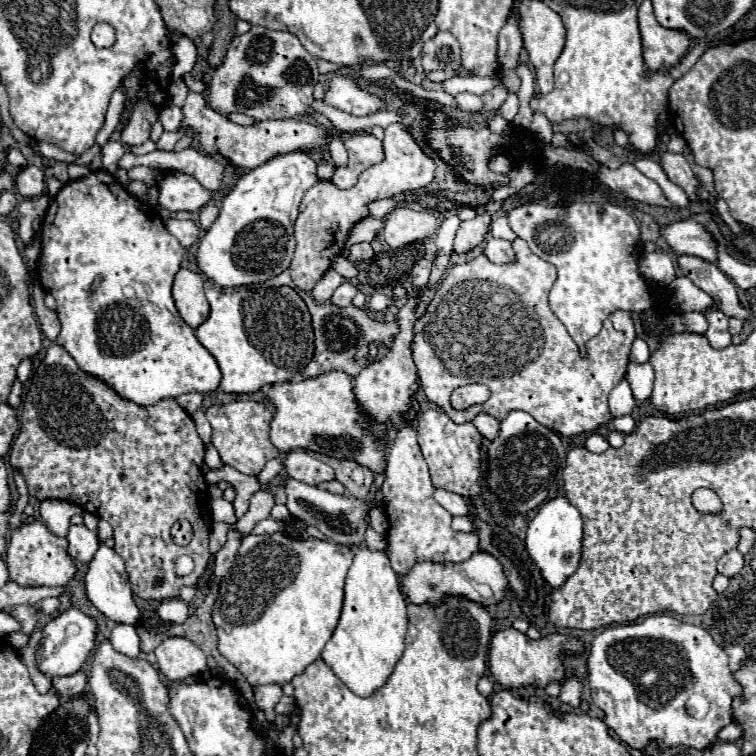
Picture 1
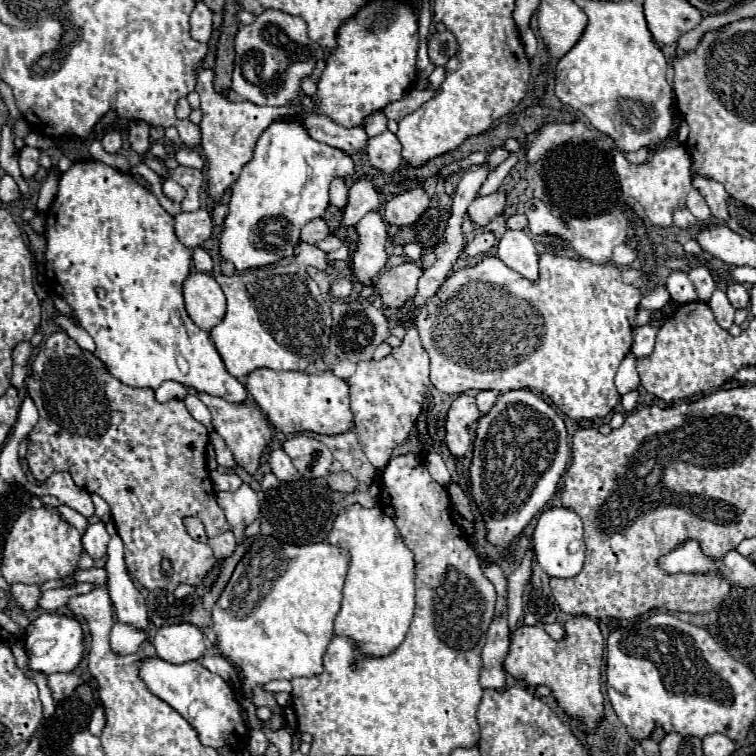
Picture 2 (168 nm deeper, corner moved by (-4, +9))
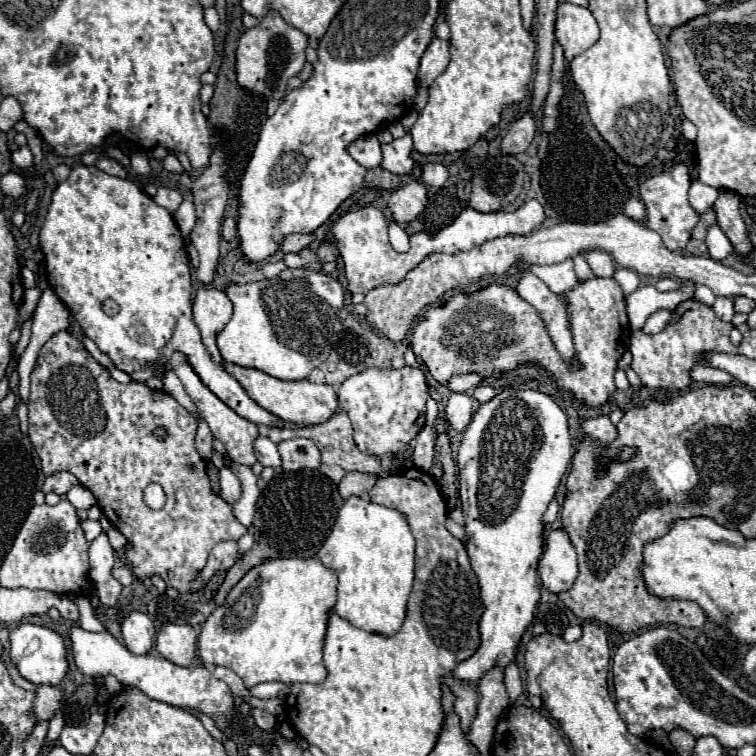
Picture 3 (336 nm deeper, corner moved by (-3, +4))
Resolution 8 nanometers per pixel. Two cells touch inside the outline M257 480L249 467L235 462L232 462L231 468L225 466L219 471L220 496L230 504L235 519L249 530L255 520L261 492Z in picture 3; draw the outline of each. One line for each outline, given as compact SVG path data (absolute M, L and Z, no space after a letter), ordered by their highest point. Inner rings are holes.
M232 462L230 469L232 469L236 477L238 477L242 489L239 499L230 503L230 507L235 519L250 530L255 520L256 504L261 492L257 485L258 478L246 465Z
M225 466L219 471L220 496L226 503L233 503L239 499L242 489L241 484L234 471Z

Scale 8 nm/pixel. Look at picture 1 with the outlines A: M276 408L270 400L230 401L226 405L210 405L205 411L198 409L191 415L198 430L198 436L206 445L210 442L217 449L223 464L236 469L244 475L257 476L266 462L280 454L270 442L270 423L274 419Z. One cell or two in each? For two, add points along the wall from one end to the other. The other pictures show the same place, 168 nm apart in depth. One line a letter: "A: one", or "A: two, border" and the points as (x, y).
A: two, border (205, 411), (205, 416), (211, 427), (211, 441)

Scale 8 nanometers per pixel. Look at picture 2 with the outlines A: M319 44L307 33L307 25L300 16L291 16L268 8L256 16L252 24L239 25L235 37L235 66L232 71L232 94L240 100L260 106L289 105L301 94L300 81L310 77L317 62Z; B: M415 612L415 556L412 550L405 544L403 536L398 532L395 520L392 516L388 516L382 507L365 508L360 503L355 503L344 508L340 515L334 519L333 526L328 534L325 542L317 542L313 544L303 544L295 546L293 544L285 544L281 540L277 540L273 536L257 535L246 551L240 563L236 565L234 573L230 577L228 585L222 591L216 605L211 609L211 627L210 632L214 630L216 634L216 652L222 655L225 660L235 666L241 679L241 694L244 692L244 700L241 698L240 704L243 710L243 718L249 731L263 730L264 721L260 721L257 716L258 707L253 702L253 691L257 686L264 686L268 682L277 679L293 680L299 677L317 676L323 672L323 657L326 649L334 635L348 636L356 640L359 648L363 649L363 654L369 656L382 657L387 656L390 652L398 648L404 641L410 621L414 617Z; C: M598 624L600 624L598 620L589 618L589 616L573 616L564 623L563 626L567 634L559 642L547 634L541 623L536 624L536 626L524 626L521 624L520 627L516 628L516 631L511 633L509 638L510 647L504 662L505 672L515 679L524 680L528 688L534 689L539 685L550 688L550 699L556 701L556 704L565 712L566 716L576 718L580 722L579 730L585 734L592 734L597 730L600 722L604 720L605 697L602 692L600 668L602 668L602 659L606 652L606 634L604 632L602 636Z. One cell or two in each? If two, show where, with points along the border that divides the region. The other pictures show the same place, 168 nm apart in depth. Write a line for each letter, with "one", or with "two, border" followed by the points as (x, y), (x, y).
A: one
B: two, border (326, 542), (341, 547), (348, 554), (340, 606), (333, 624), (333, 632), (335, 634)
C: one

